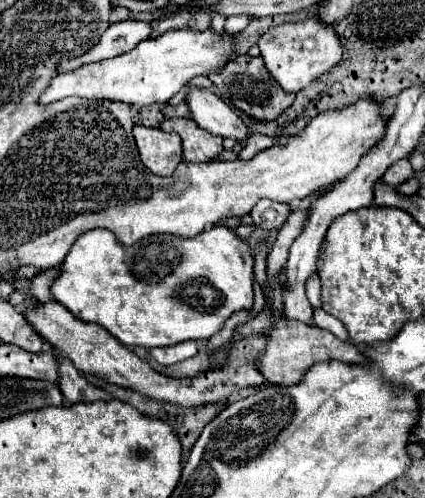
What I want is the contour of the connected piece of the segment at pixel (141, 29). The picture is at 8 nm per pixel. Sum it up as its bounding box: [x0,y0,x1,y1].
[59,21,151,71]

